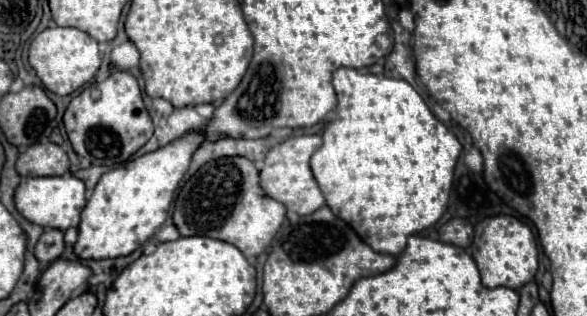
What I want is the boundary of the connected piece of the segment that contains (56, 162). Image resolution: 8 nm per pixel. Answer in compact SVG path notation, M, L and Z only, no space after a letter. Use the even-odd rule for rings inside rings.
M35 143L19 155L17 173L21 177L45 177L69 173L69 157L55 143Z

